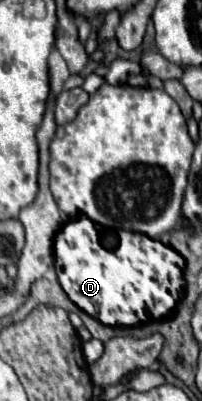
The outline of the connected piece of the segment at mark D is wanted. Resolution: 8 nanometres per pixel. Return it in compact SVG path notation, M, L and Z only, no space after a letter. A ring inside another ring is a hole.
M77 215L69 219L69 223L67 225L63 223L63 227L55 233L53 257L55 257L55 269L57 269L59 283L63 291L69 295L69 299L79 309L83 309L91 317L111 327L117 327L117 325L131 327L131 325L139 325L145 321L163 319L171 315L177 301L183 297L185 259L175 249L143 233L135 233L135 231L123 231L123 229L113 231L111 229L105 235L101 235L95 223L87 219L85 215Z

